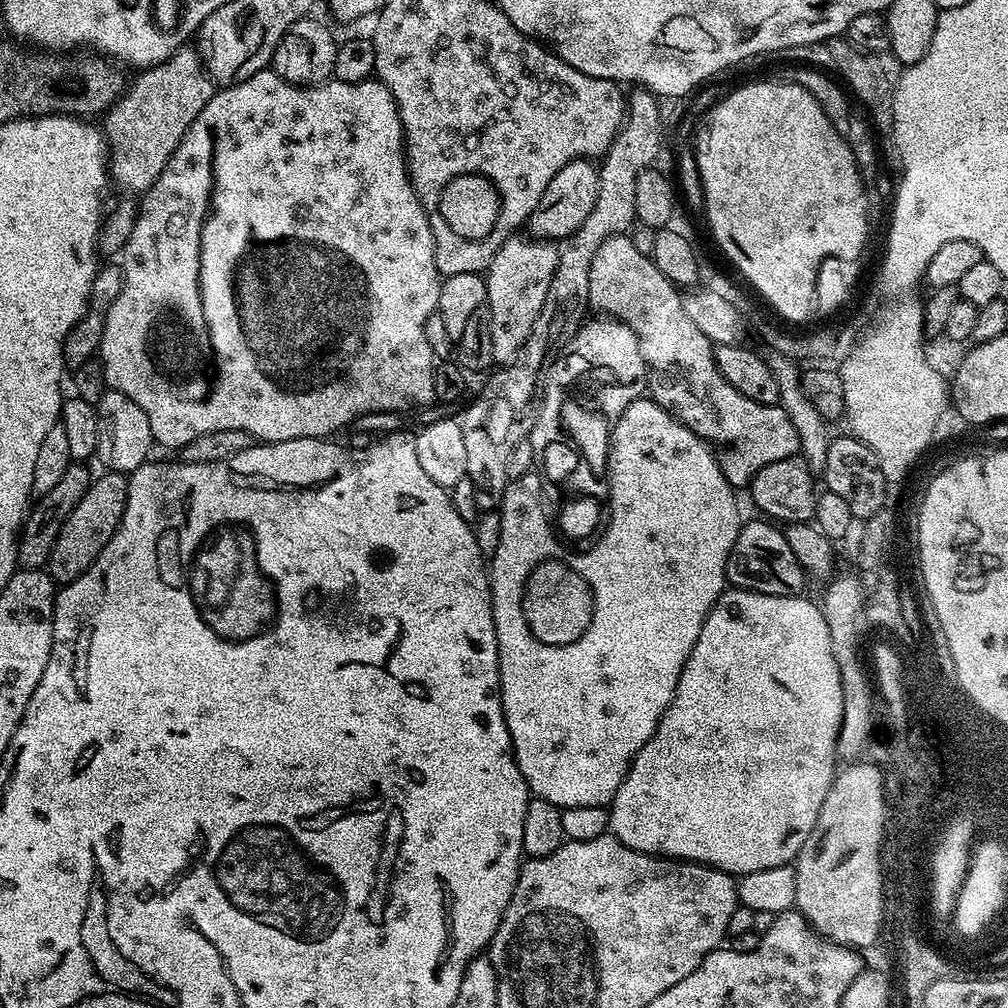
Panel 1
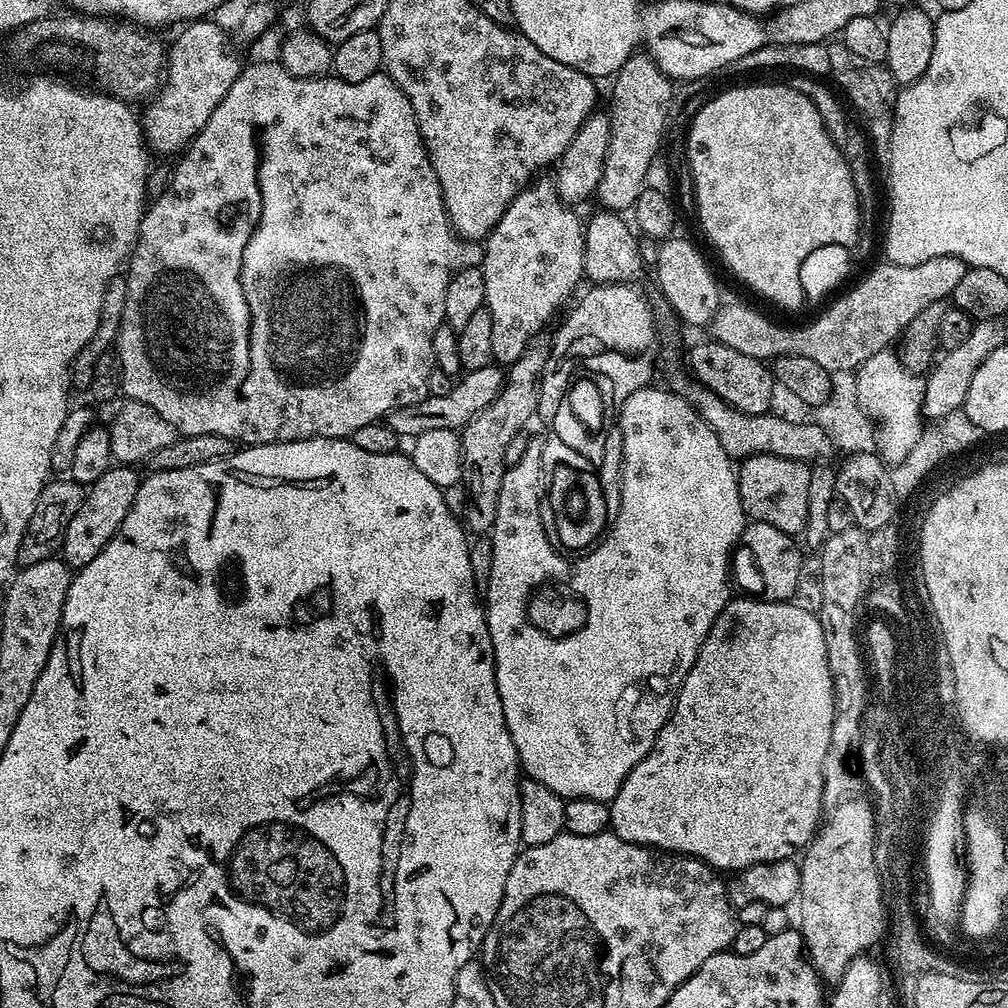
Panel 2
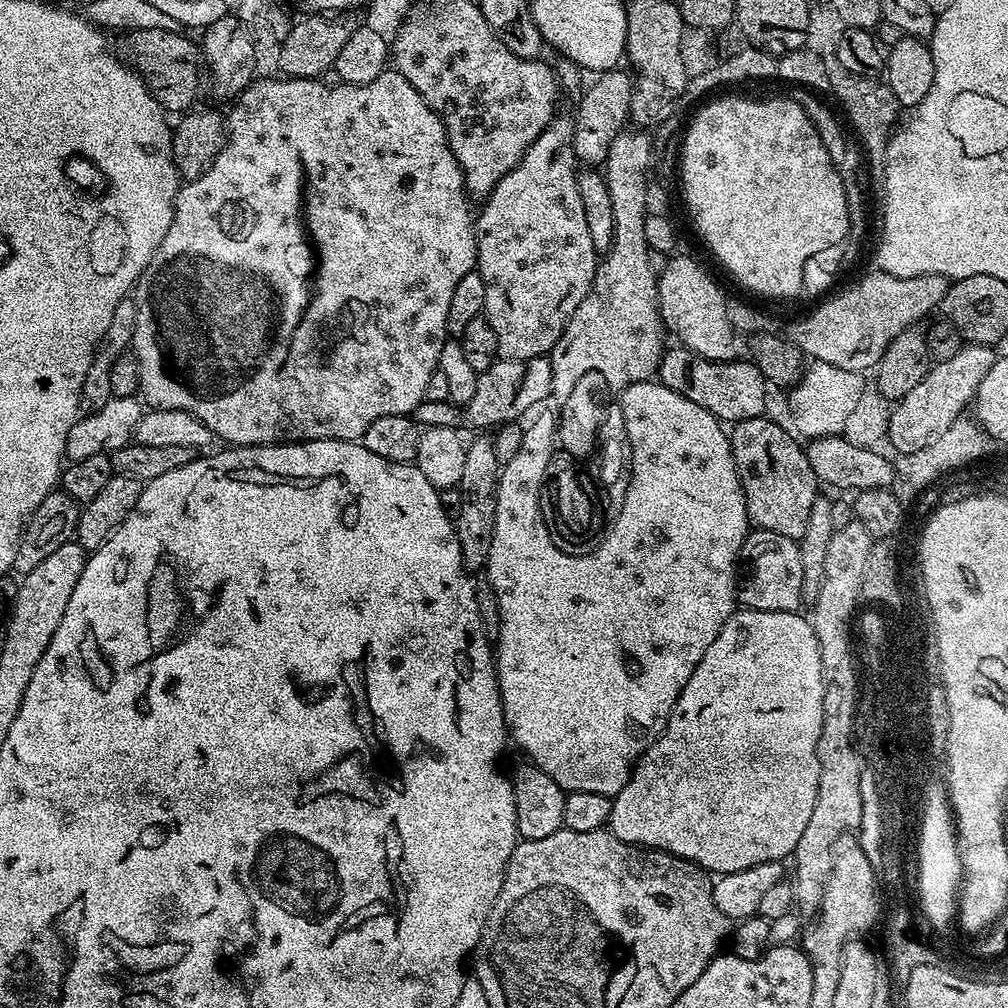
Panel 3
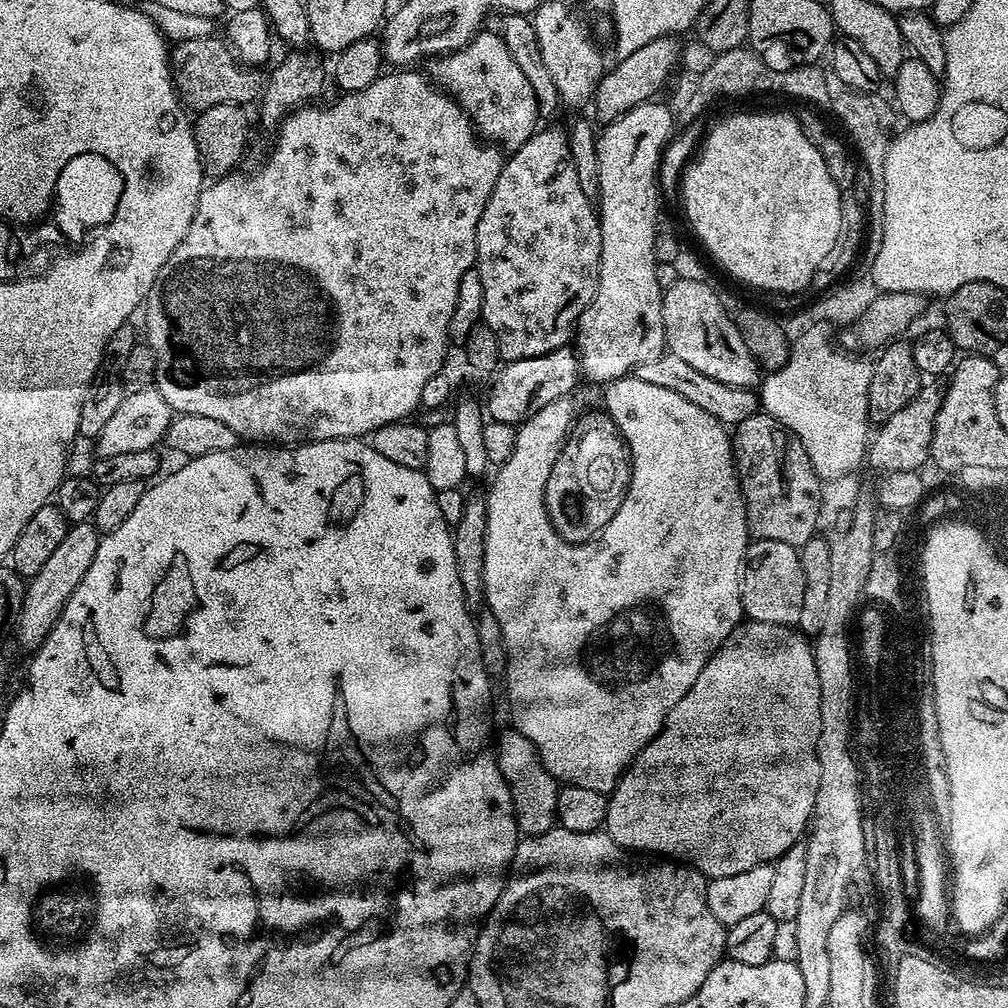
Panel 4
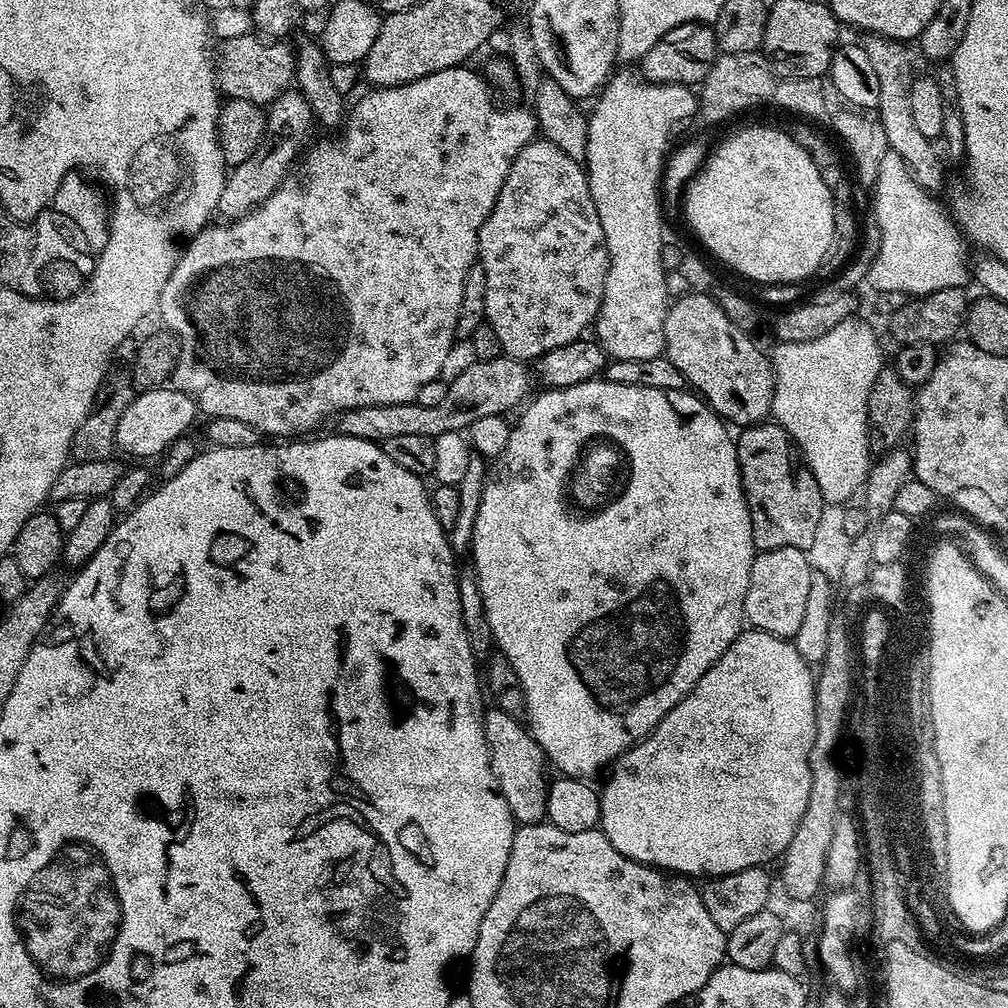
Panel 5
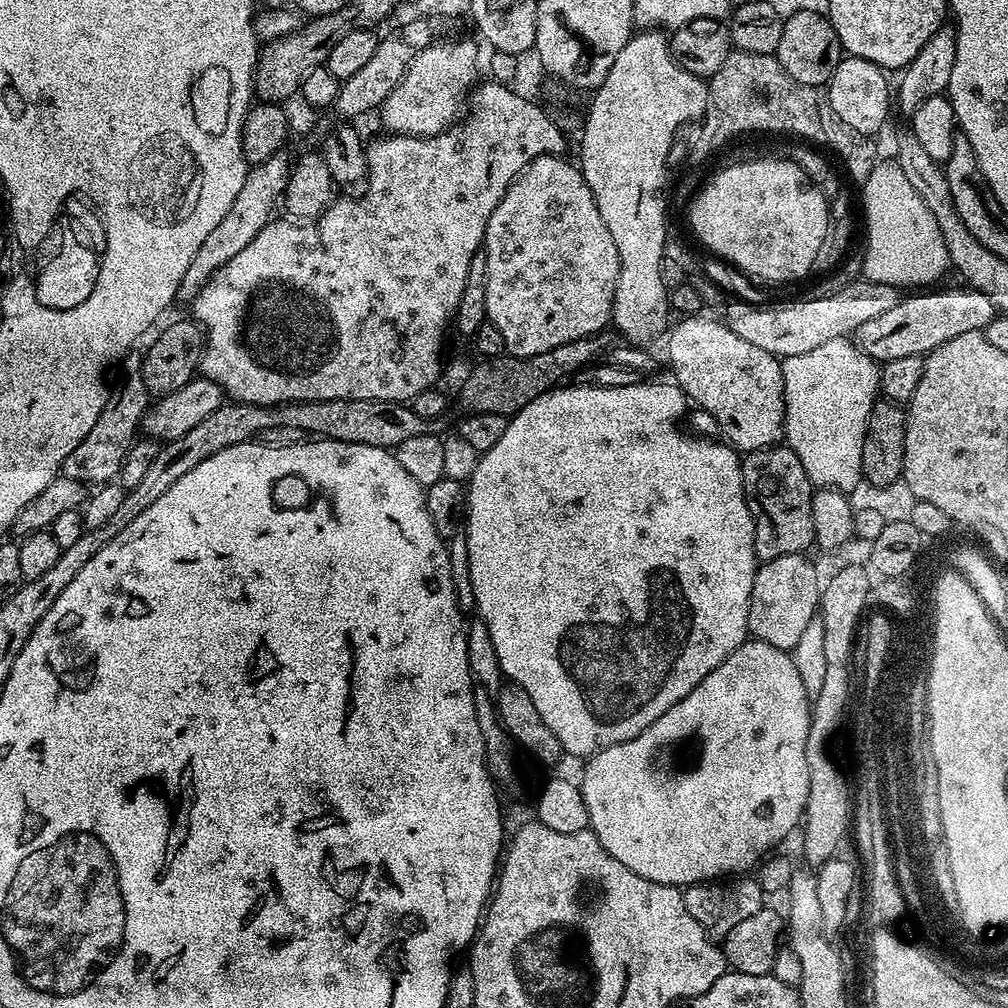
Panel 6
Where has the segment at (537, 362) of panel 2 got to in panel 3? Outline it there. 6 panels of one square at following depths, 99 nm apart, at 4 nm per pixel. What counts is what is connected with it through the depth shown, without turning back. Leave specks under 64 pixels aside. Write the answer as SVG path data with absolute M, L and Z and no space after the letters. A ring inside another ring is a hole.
M484 434L477 436L480 437L473 444L471 441L466 447L466 463L462 466L462 478L458 485L462 506L454 517L456 537L464 559L464 566L472 574L476 574L479 568L481 571L488 562L496 517L496 487L500 481L502 467L498 458L494 458L494 446L491 439Z

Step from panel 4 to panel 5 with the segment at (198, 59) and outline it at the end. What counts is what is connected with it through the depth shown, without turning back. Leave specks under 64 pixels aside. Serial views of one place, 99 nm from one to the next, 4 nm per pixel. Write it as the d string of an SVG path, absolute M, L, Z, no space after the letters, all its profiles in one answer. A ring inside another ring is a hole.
M256 34L223 41L214 64L216 83L221 93L228 100L246 99L247 102L267 106L283 92L289 91L296 79L296 57L293 45L284 43L288 42L269 42Z

